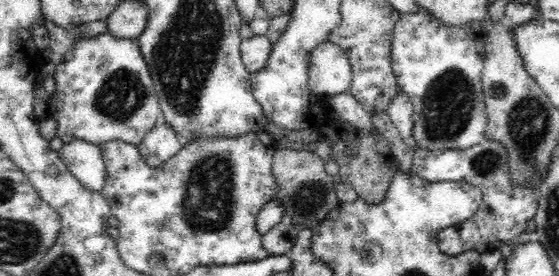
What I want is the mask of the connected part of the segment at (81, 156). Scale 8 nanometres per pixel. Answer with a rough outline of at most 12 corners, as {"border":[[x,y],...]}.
{"border":[[68,140],[60,151],[71,174],[93,192],[106,184],[101,148]]}

